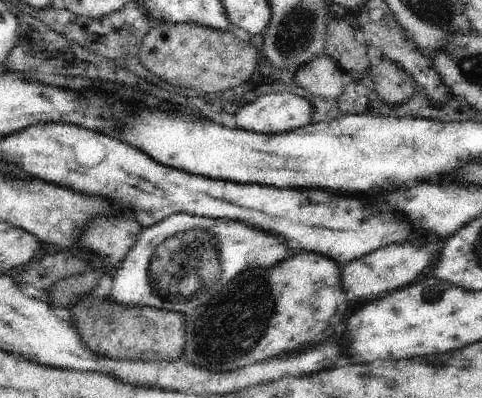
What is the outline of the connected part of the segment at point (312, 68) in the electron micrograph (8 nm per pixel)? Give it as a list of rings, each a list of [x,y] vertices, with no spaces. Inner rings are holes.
[[[330,56],[318,57],[300,67],[295,76],[294,82],[306,92],[328,100],[340,96],[349,80]]]

